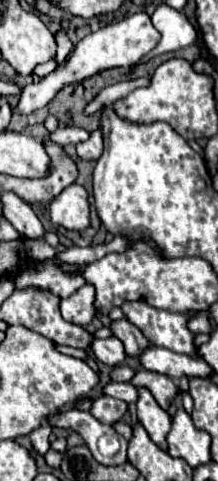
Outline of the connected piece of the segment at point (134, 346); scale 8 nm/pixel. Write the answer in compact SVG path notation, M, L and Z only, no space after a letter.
M128 319L112 321L110 331L124 343L124 347L126 347L126 355L138 357L138 355L150 345L150 341L142 335L142 331L138 331L138 327L134 327Z

